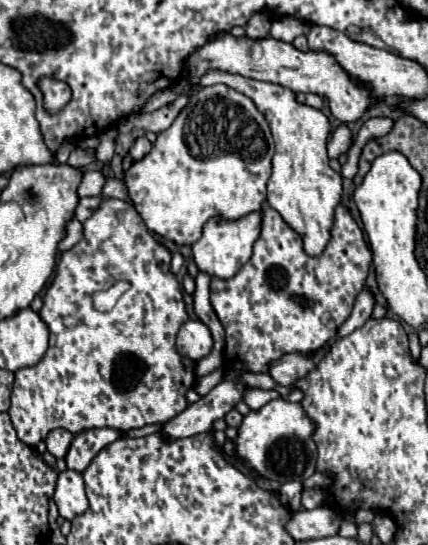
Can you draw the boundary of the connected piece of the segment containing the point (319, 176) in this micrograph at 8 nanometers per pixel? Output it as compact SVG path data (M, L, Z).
M210 71L204 75L198 85L214 85L224 83L244 95L248 95L258 111L264 113L272 137L276 143L276 153L272 157L272 177L268 181L268 205L274 207L282 219L304 237L306 253L318 257L330 241L330 227L334 221L334 209L340 203L342 195L342 177L328 165L326 143L330 135L328 117L314 107L308 107L296 99L296 93L256 79L248 79L242 75Z

